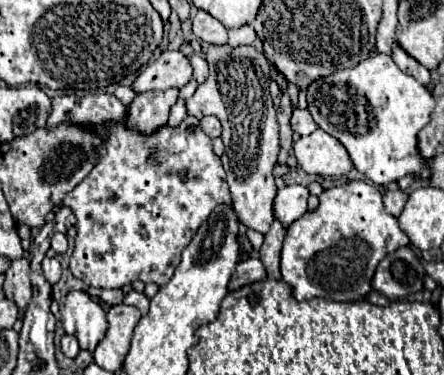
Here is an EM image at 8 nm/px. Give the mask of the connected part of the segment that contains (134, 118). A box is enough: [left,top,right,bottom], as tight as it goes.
[128,88,178,136]

